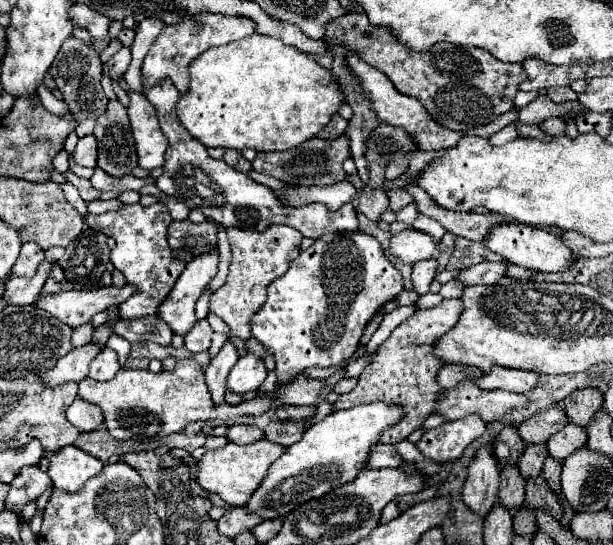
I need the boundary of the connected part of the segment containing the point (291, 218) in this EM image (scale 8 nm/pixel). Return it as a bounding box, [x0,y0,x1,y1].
[124,18,358,240]

